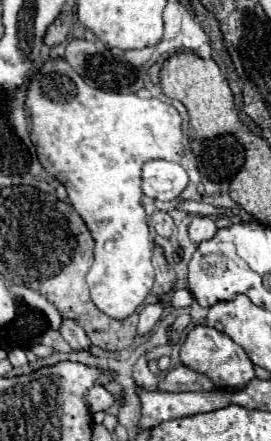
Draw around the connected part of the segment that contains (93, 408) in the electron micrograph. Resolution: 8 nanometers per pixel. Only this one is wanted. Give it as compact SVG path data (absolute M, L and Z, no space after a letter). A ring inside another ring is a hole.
M97 384L97 386L93 386L91 390L87 390L85 402L87 402L87 406L89 406L89 412L96 413L109 409L116 403L116 399L104 386Z

